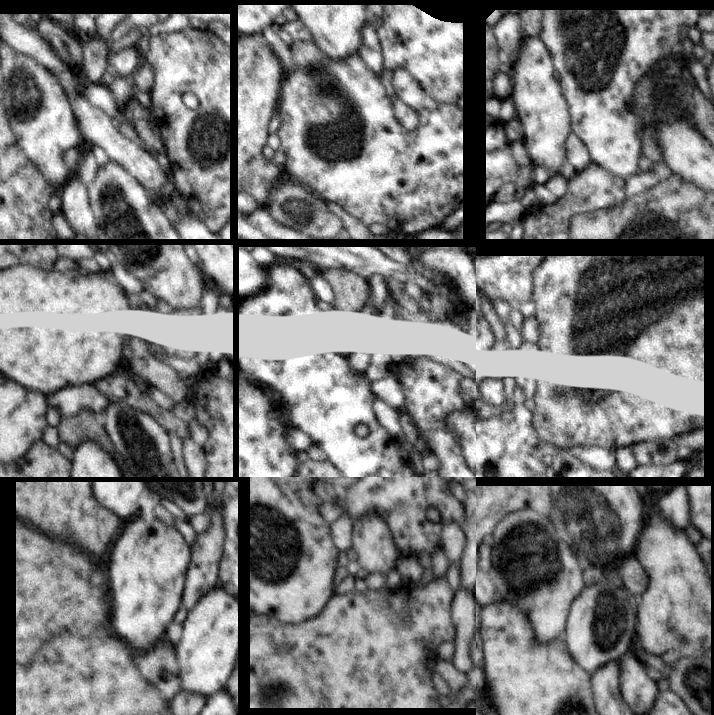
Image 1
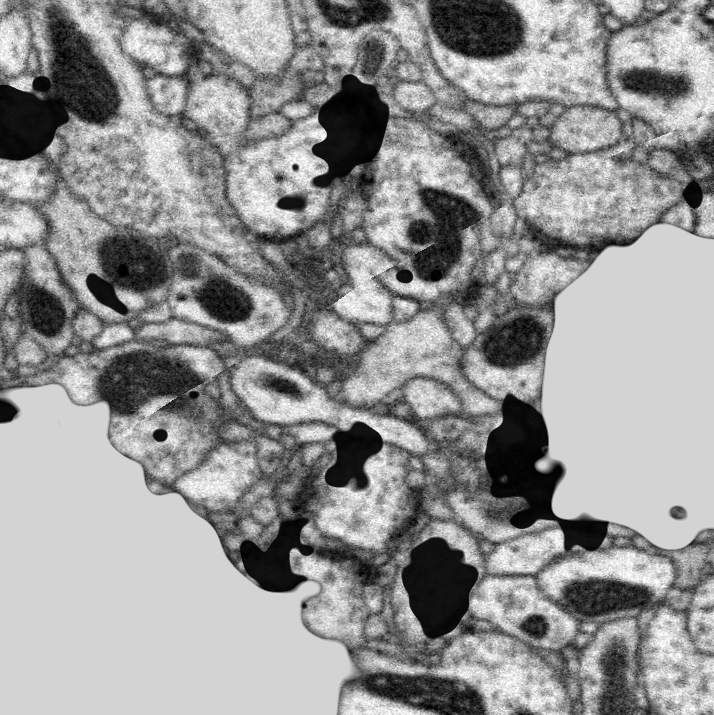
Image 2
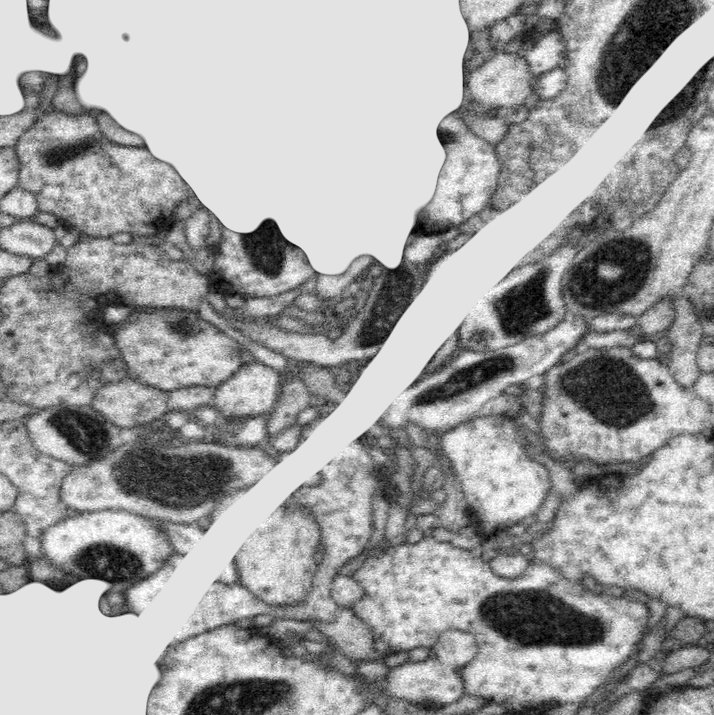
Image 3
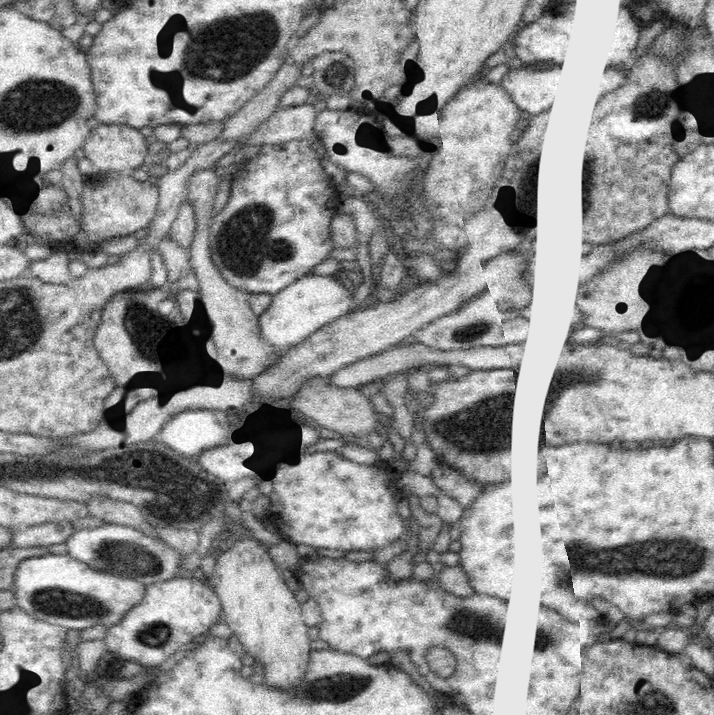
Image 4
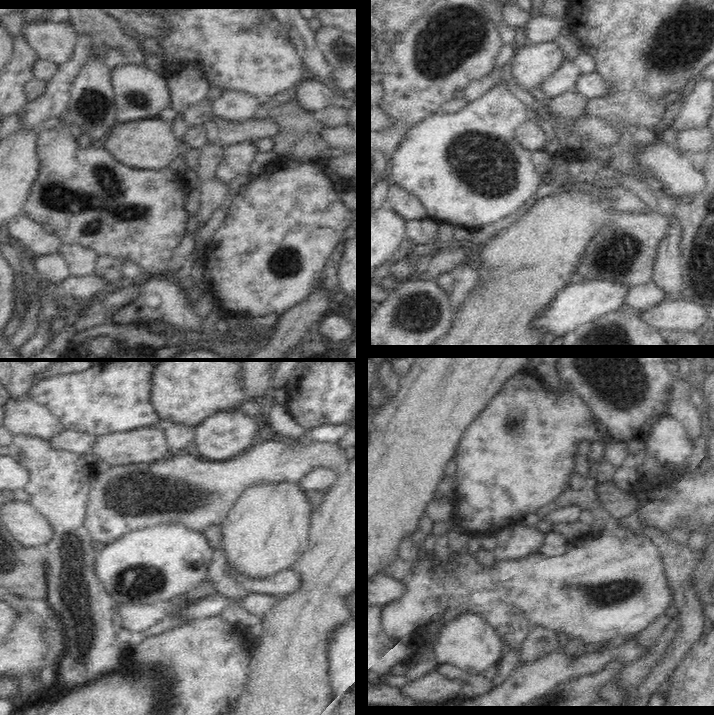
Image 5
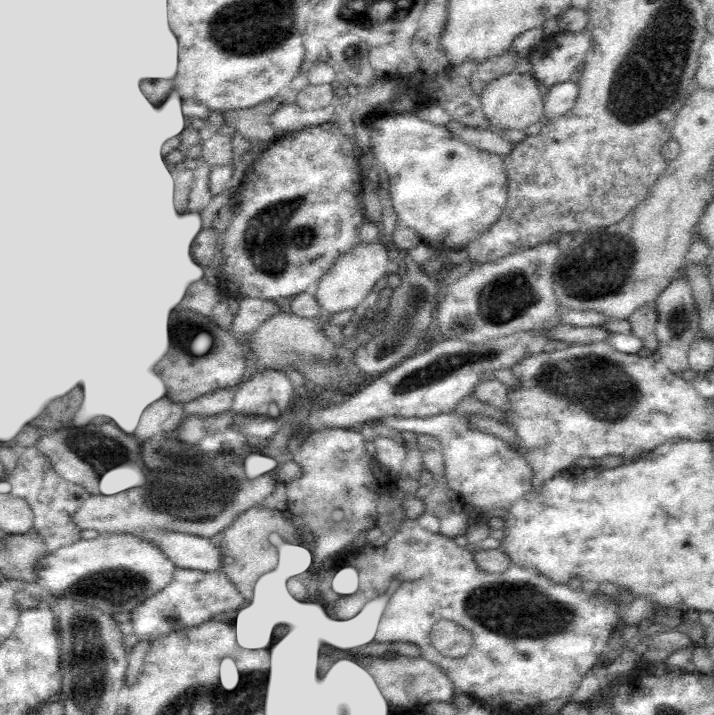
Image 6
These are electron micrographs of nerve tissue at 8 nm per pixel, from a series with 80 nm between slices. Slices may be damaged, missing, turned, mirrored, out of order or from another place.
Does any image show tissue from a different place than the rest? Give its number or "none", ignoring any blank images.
1

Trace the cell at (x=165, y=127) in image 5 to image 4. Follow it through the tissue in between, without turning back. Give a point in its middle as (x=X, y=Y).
(x=118, y=149)

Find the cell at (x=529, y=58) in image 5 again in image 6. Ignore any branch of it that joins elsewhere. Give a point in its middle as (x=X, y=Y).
(x=511, y=103)

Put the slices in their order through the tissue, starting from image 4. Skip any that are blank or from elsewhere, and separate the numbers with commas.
4, 2, 6, 3, 5

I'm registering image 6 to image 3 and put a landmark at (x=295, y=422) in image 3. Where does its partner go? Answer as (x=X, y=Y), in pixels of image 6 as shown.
(x=305, y=431)

